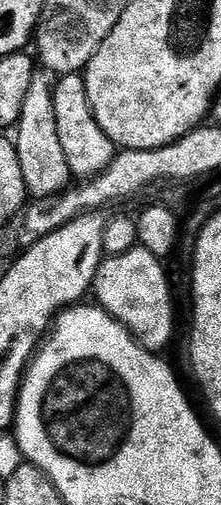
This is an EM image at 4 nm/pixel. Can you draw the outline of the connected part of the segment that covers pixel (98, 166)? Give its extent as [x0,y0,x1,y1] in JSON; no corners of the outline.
[53,74,117,182]

